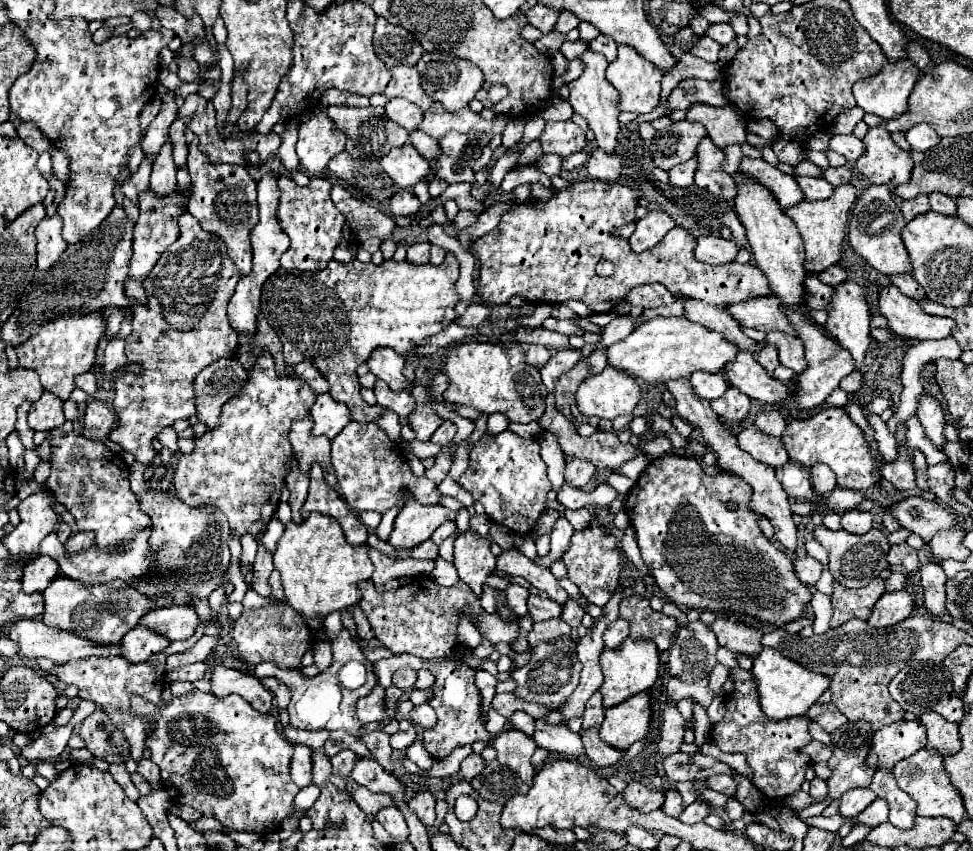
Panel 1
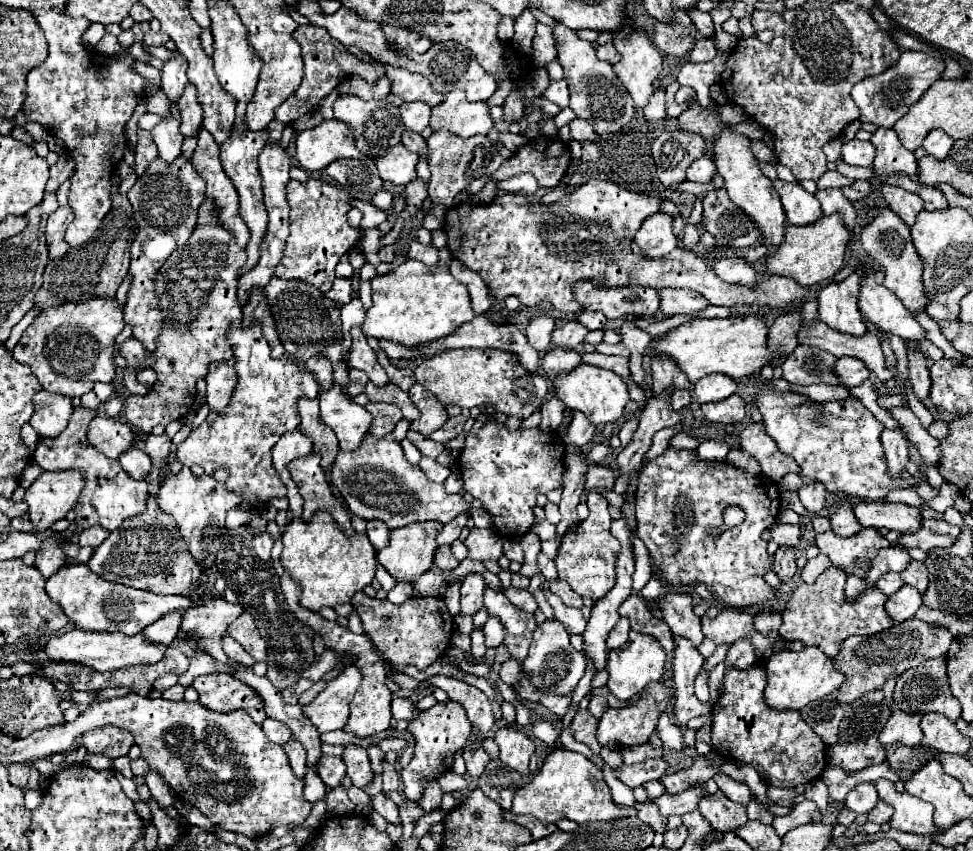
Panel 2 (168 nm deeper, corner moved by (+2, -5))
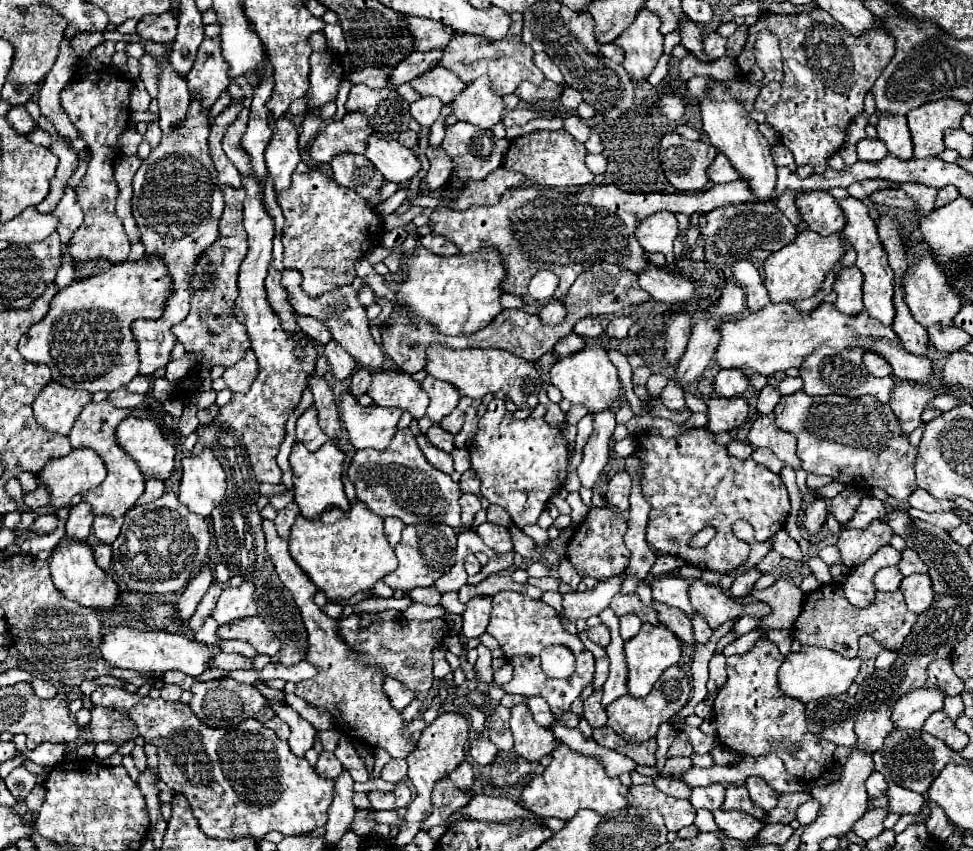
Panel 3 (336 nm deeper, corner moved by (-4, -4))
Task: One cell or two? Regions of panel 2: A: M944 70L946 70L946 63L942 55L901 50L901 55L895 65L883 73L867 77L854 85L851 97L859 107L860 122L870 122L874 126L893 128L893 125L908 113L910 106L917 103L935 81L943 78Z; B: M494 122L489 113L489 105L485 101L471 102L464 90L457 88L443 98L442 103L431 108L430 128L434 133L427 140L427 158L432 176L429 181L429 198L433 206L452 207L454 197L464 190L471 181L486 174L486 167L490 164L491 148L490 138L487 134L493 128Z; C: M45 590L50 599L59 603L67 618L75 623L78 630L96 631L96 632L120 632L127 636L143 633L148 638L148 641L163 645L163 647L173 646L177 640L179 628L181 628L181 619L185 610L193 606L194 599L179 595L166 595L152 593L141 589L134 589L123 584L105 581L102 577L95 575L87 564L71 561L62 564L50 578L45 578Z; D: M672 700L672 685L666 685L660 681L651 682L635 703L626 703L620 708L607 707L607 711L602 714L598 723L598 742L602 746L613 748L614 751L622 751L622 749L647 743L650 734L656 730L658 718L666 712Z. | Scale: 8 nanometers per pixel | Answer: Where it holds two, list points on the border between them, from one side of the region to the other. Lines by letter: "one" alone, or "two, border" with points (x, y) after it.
A: one
B: two, border (433, 131), (447, 129), (463, 138), (474, 134), (486, 135)
C: two, border (184, 610), (169, 610), (148, 624), (140, 632)
D: one

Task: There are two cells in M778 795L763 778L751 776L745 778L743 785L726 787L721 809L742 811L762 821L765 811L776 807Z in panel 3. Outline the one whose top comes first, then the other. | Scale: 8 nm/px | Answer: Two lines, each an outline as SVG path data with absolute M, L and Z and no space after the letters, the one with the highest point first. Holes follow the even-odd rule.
M754 776L745 778L743 786L755 806L759 806L764 811L773 810L776 807L779 793L770 789L763 778Z
M731 785L726 787L724 803L722 803L721 809L724 809L724 811L742 811L746 814L750 814L750 816L754 816L754 818L760 821L762 821L765 813L759 806L755 806L754 803L752 803L743 785Z

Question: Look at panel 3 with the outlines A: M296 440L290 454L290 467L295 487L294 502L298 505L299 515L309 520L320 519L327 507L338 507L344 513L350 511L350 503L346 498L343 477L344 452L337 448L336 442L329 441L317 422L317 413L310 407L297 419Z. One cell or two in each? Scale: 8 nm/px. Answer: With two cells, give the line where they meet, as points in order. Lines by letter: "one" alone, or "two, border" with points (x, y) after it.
A: two, border (328, 442), (314, 450), (308, 449), (301, 443), (295, 443)

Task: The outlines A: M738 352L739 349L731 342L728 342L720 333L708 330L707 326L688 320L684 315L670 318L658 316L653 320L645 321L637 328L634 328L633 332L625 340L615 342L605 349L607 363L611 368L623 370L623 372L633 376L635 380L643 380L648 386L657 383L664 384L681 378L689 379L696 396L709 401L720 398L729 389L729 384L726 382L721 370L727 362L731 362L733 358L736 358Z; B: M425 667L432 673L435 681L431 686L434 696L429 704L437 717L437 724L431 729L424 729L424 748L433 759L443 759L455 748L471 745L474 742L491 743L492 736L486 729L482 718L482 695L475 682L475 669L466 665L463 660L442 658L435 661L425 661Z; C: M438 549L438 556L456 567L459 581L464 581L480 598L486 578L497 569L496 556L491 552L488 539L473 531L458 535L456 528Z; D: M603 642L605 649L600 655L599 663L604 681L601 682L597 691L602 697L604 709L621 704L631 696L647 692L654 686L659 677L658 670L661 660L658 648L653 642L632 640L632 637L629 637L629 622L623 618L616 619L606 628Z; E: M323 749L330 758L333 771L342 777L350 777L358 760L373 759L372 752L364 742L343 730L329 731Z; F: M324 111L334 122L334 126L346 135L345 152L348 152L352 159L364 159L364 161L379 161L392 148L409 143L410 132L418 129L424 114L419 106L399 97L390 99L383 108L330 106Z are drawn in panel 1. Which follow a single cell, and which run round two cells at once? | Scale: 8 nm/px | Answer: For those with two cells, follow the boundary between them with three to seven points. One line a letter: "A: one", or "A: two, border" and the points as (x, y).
A: two, border (720, 373), (695, 370), (689, 378)
B: one
C: two, border (459, 535), (453, 541), (453, 563)
D: two, border (628, 637), (614, 649), (605, 649)
E: two, border (330, 758), (342, 749), (347, 748), (361, 758)
F: two, border (383, 107), (384, 113), (390, 119), (409, 132)

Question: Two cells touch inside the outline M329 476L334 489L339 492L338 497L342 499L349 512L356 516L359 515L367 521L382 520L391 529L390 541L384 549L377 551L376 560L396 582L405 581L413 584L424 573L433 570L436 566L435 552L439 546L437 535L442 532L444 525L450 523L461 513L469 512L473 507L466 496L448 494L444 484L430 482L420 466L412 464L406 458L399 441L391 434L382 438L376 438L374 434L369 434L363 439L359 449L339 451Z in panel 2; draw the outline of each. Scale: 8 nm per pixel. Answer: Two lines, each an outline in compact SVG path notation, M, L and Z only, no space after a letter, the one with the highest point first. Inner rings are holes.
M369 434L363 439L359 449L339 451L329 476L334 489L339 492L338 497L342 499L349 512L354 513L356 516L359 515L359 517L367 521L382 520L391 530L417 522L435 521L447 525L452 519L455 519L461 513L469 512L473 507L466 496L448 494L444 484L430 482L420 466L412 464L406 458L399 441L391 434L387 434L382 438L376 438L374 434Z
M417 522L399 527L390 532L390 541L384 549L377 551L376 560L396 582L415 583L427 571L436 566L435 552L438 549L437 535L444 524L440 522Z

